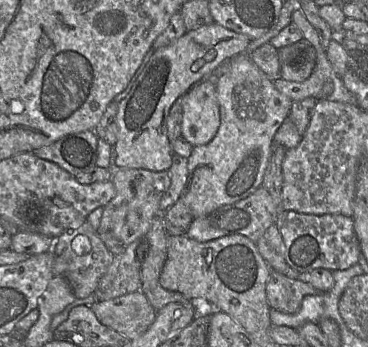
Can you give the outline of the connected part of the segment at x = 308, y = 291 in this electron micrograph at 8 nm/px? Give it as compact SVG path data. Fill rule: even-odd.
M271 271L266 284L266 296L270 308L286 314L298 312L305 296L323 293L325 292L309 283L288 278L277 271Z

